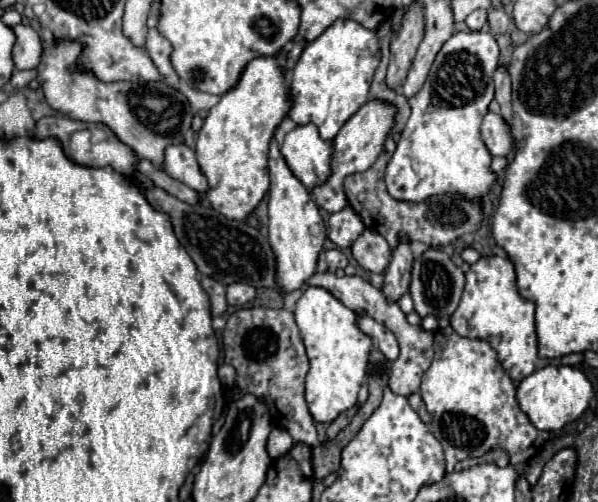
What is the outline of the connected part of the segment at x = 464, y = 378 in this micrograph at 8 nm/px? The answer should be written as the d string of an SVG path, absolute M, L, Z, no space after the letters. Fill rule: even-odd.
M451 326L435 330L435 356L423 376L419 394L431 414L431 432L445 450L447 472L453 472L459 460L481 458L497 448L509 454L515 468L527 464L539 452L549 434L539 432L519 410L515 390L487 340L463 338Z

